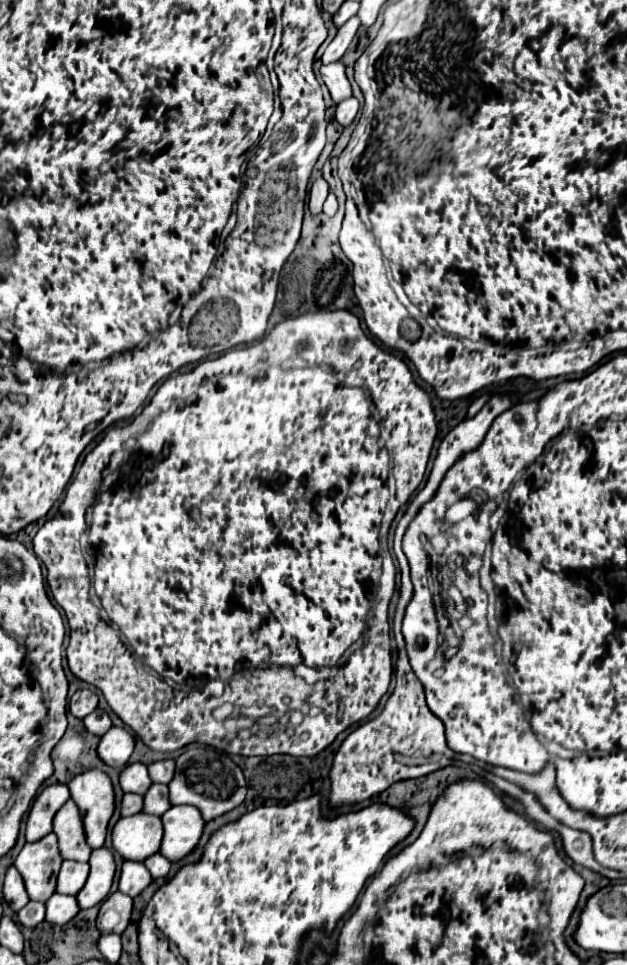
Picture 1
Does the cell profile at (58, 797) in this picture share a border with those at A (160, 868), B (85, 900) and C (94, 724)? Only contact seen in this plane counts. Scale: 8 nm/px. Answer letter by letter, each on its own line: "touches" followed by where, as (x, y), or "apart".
A: apart
B: apart
C: apart

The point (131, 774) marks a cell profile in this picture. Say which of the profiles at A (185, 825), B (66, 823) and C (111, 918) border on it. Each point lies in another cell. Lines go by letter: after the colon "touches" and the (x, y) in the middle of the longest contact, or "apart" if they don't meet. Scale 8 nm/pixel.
A: apart
B: apart
C: apart

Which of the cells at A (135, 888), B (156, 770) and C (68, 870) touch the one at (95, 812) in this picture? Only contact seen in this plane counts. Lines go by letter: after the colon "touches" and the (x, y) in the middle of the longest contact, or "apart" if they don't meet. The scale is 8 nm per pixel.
A: apart
B: apart
C: apart

